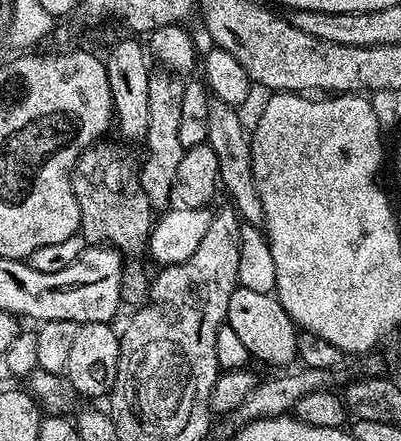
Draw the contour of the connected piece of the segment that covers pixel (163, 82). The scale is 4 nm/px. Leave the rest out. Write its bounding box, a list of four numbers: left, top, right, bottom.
[140,71,184,211]

